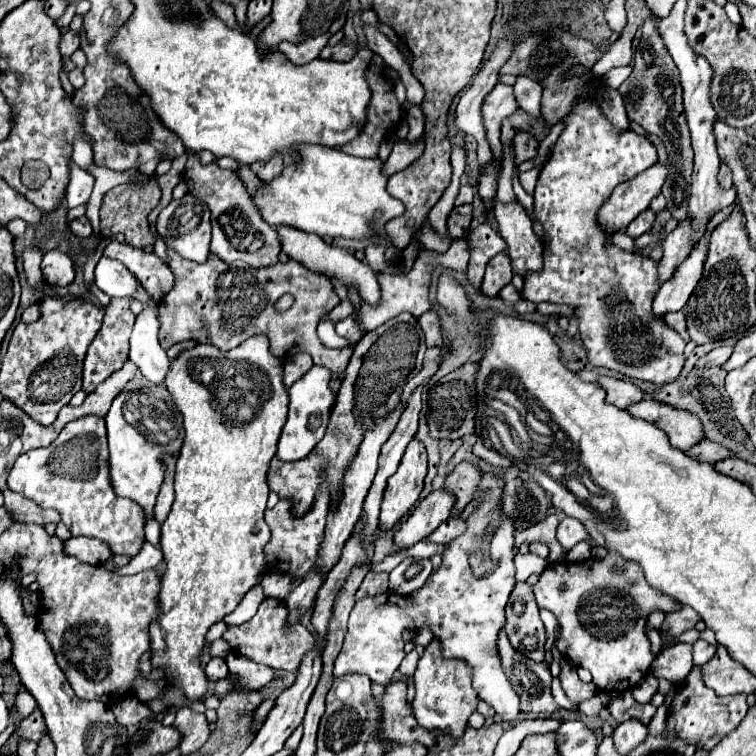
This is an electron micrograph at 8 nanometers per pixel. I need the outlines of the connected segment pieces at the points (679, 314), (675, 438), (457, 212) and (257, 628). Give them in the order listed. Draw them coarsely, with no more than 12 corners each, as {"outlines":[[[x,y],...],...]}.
{"outlines":[[[685,309],[665,313],[663,321],[677,333],[687,329]],[[651,397],[631,405],[631,415],[655,423],[675,449],[689,451],[705,437],[689,411]],[[471,205],[455,207],[447,227],[453,239],[465,237],[471,225]],[[265,599],[255,617],[229,627],[235,653],[297,671],[313,647],[303,625],[283,629],[287,607]]]}

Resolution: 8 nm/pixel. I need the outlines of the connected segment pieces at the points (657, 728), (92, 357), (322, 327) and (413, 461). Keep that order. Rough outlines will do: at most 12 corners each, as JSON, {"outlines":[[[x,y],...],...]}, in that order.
{"outlines":[[[667,705],[657,707],[649,735],[659,735],[663,731]],[[115,297],[83,363],[91,393],[127,361],[135,297]],[[330,320],[319,323],[317,334],[322,343],[333,342],[340,348],[350,346],[337,336]],[[413,439],[389,477],[379,515],[389,531],[415,505],[427,473]]]}

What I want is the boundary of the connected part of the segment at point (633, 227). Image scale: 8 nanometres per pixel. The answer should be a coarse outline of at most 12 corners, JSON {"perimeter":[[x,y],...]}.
{"perimeter":[[647,209],[627,225],[627,235],[637,239],[651,231],[655,215]]}

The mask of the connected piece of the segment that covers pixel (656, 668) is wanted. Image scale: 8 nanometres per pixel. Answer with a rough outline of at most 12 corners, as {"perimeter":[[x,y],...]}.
{"perimeter":[[691,645],[663,649],[651,667],[673,685],[694,665]]}

